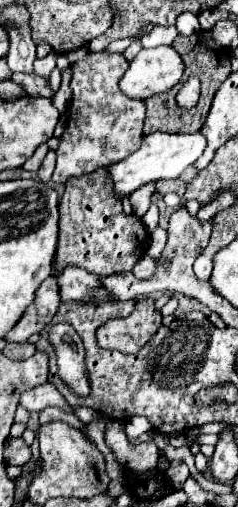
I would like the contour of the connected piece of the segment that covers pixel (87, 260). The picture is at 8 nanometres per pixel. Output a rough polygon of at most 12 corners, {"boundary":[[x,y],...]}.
{"boundary":[[105,168],[69,178],[55,274],[129,272],[147,252]]}

